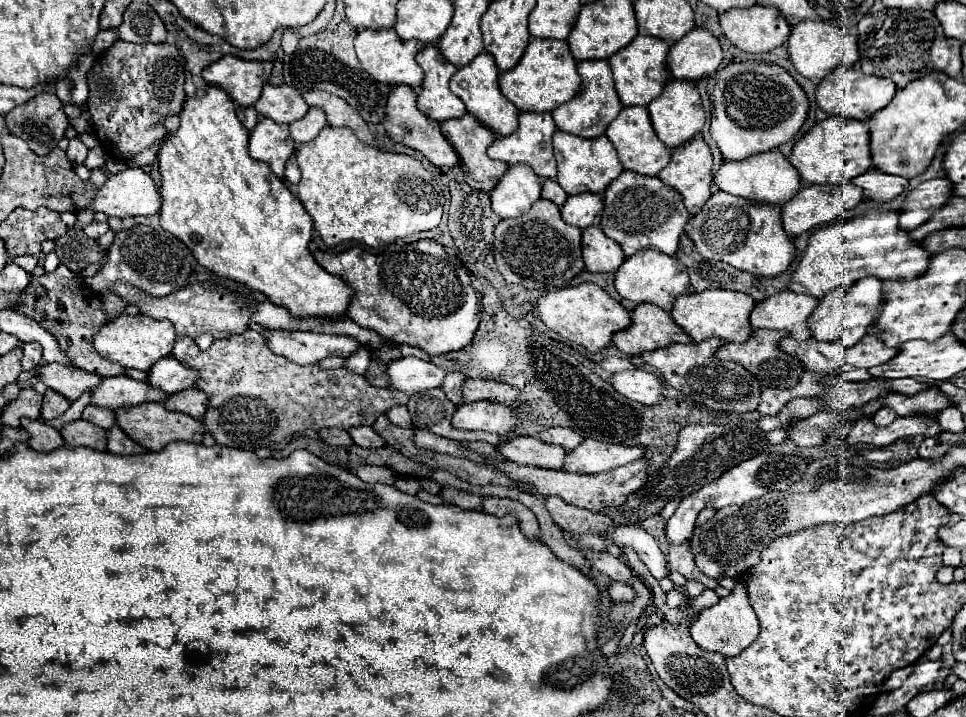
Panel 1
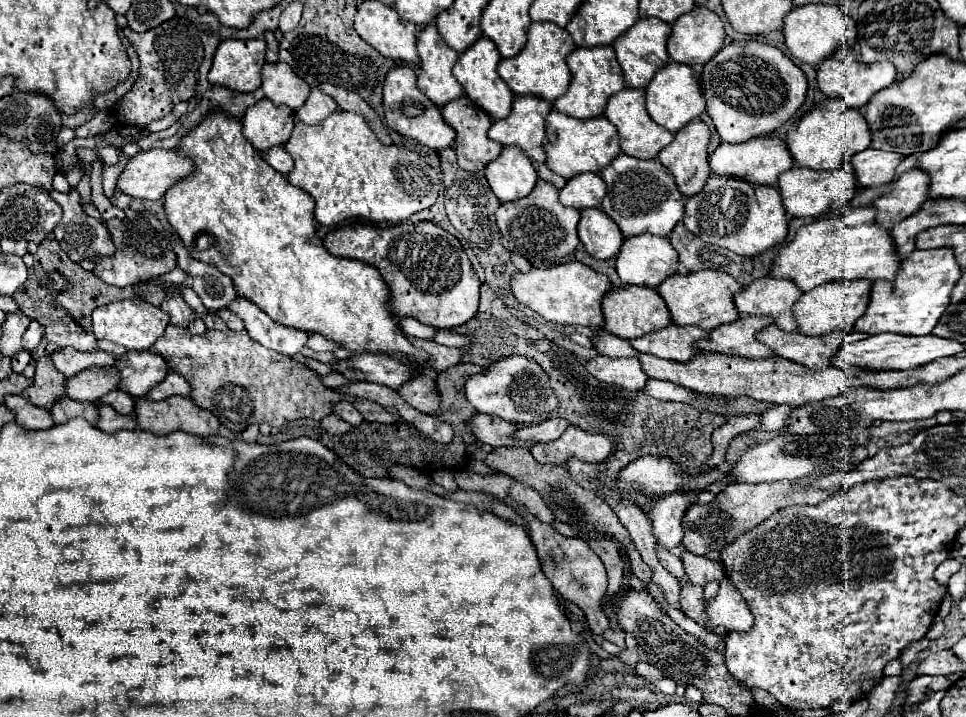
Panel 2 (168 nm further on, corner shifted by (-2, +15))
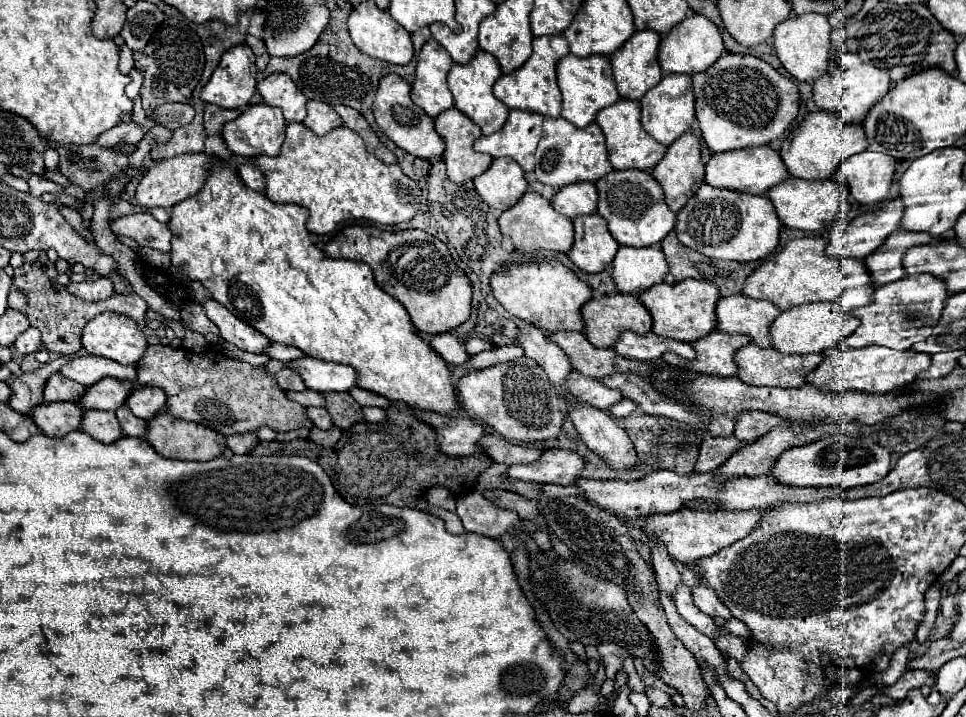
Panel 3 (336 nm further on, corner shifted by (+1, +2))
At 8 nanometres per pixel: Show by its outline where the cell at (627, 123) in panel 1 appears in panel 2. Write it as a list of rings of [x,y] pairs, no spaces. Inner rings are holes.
[[[624,87],[620,93],[616,93],[616,95],[610,97],[604,115],[616,125],[618,137],[620,137],[620,147],[622,147],[622,151],[624,151],[626,155],[632,155],[632,157],[636,157],[636,159],[656,159],[656,155],[658,155],[668,143],[672,143],[674,135],[672,135],[668,129],[656,125],[656,123],[650,119],[648,111],[646,111],[646,107],[644,107],[644,101],[646,101],[646,91],[644,91],[644,89]]]

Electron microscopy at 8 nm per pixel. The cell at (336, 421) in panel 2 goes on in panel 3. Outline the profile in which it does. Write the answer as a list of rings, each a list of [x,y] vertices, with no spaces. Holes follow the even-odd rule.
[[[311,428],[311,436],[309,438],[319,446],[335,446],[335,442],[339,442],[339,438],[341,438],[341,430],[339,428],[331,428],[331,430]]]

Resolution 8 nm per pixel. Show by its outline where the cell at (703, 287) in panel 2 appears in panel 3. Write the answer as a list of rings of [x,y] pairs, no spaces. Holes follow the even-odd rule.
[[[683,280],[675,284],[663,282],[639,296],[639,300],[645,304],[649,314],[653,316],[655,334],[663,338],[673,338],[673,340],[685,340],[685,342],[697,342],[717,328],[715,306],[719,298],[721,296],[717,286],[703,280]]]

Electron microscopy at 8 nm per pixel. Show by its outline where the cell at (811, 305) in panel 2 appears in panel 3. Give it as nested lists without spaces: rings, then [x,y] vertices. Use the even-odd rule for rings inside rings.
[[[815,302],[815,304],[801,304],[787,312],[781,312],[771,324],[771,338],[773,348],[783,354],[811,354],[837,346],[841,340],[853,334],[857,326],[859,322],[849,312],[845,312],[837,302]]]

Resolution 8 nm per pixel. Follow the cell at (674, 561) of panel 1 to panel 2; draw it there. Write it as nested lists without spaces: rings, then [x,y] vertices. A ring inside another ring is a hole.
[[[686,551],[682,555],[682,563],[684,563],[684,569],[686,569],[686,573],[694,585],[704,587],[710,581],[722,581],[724,579],[724,569],[722,569],[720,561],[696,557],[696,555]]]

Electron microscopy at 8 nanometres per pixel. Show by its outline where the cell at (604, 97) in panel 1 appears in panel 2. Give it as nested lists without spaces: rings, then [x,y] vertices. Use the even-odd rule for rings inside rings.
[[[612,45],[606,47],[576,47],[568,57],[566,63],[570,67],[572,79],[568,91],[556,99],[554,107],[566,115],[572,115],[576,119],[590,119],[604,115],[608,99],[624,89],[624,77],[622,69],[616,61]]]

